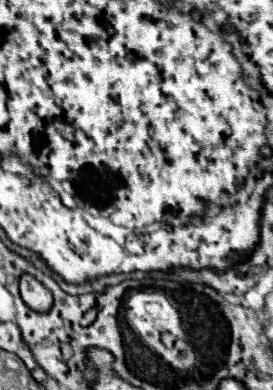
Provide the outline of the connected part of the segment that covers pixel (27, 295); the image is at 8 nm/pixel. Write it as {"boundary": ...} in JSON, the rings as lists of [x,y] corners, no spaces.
{"boundary":[[[23,274],[21,276],[21,284],[19,284],[19,290],[21,290],[21,298],[23,302],[37,310],[37,312],[47,312],[53,304],[53,296],[51,292],[39,282],[35,280],[31,274]]]}

